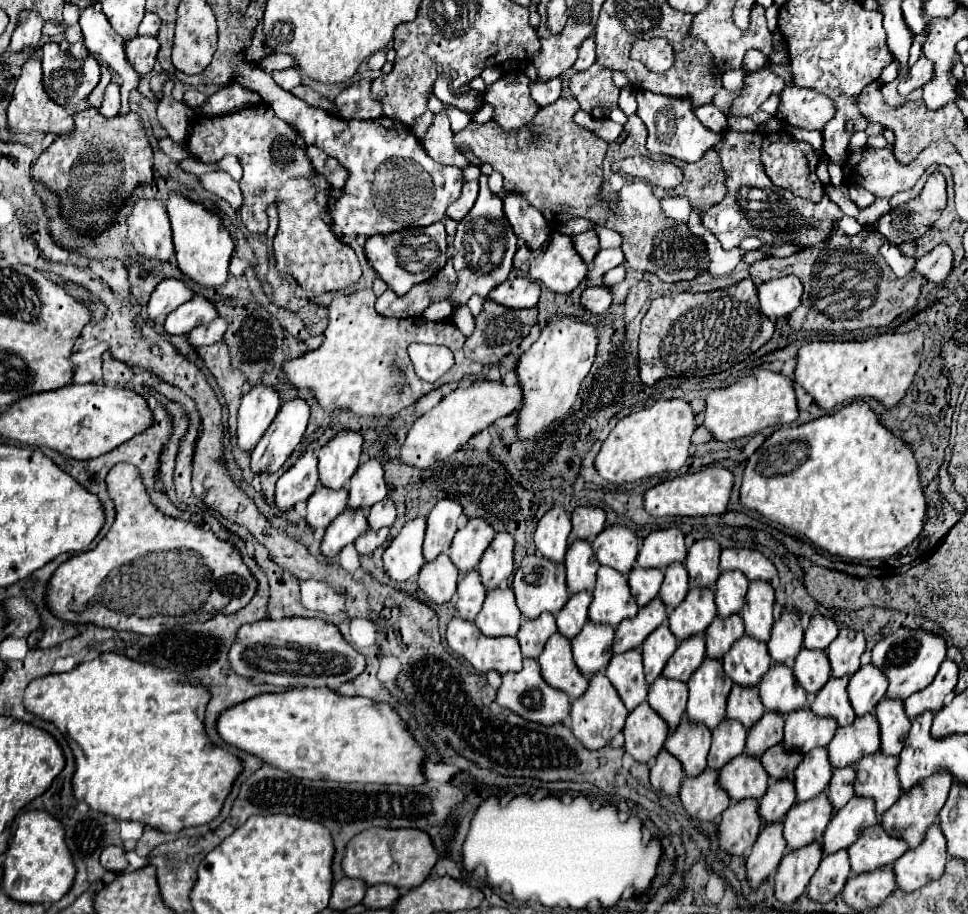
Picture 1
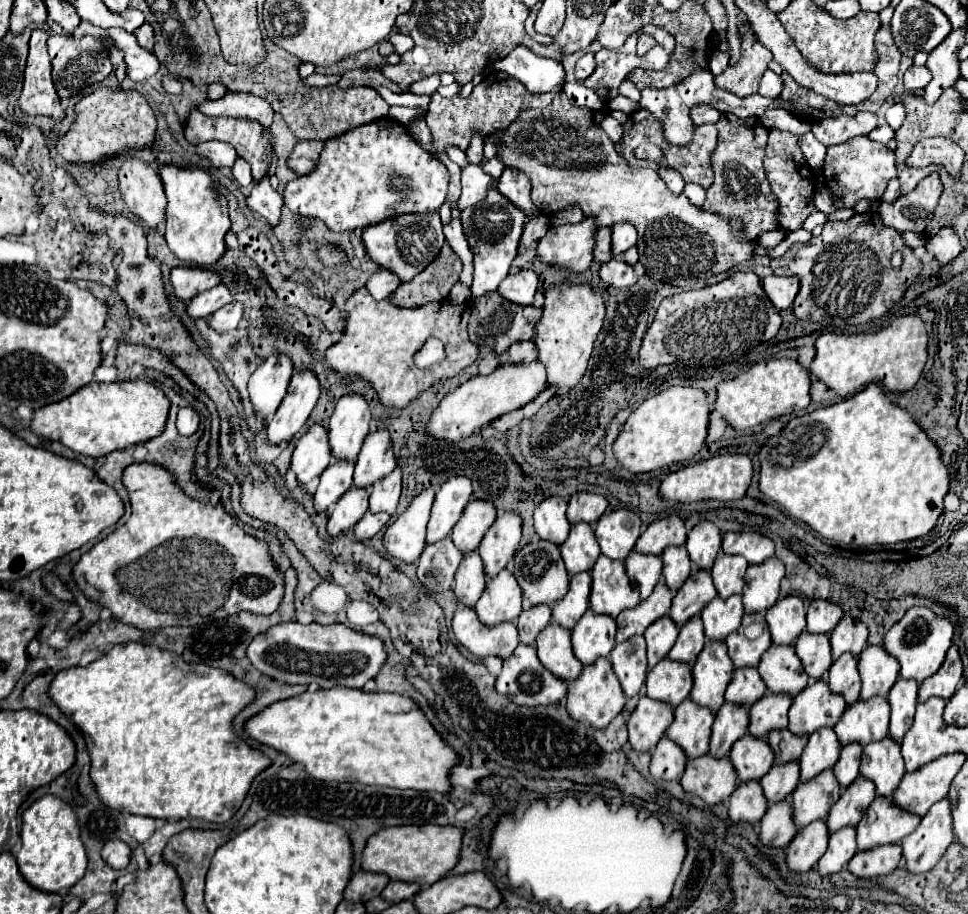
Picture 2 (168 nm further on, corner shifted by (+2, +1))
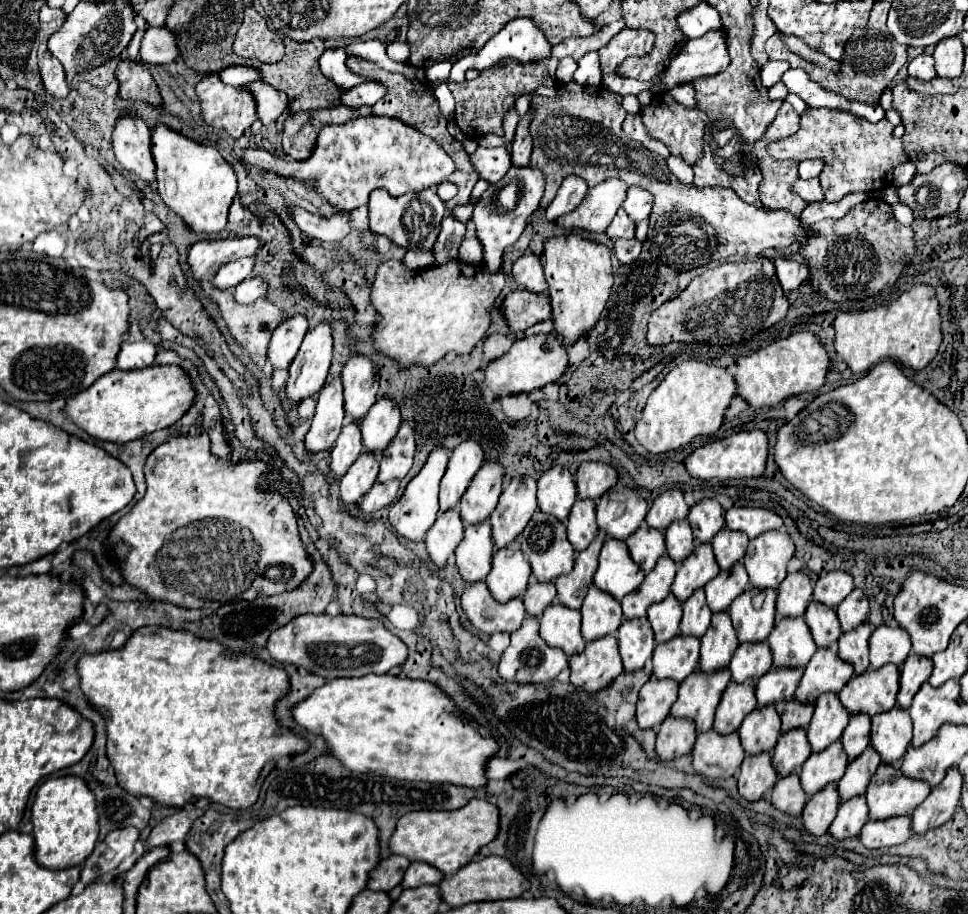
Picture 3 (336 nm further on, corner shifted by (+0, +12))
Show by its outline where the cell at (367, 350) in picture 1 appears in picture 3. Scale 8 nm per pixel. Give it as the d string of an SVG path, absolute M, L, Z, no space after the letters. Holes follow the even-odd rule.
M387 260L379 264L375 280L371 284L371 304L379 314L379 320L375 322L375 328L371 332L373 348L379 354L395 360L399 364L399 370L407 370L409 366L429 368L449 352L465 356L485 336L489 328L491 308L503 286L505 286L505 276L501 270L499 274L487 274L487 270L483 270L483 266L479 264L471 266L461 260L455 260L447 262L447 266L437 266L437 268L429 266L423 270L403 270L399 260Z

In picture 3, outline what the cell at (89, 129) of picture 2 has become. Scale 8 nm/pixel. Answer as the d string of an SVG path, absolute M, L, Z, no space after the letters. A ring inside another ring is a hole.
M123 54L123 60L115 72L115 78L119 82L119 96L123 100L129 100L129 102L145 100L153 108L161 106L159 90L153 82L151 74L147 72L147 68L141 62L131 62Z

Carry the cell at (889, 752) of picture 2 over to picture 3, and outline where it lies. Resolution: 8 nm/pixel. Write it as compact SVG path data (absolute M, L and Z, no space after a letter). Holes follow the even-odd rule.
M895 708L895 710L889 710L887 714L879 714L871 718L871 746L873 750L877 750L883 764L889 764L889 766L899 764L899 760L909 748L909 742L911 742L911 718L907 718L907 710Z

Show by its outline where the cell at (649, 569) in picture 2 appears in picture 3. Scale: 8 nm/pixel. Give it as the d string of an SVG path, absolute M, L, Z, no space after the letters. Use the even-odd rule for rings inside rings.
M641 526L635 534L631 534L631 538L627 538L627 546L633 562L649 574L657 560L665 554L665 536L661 530L647 530L647 526Z

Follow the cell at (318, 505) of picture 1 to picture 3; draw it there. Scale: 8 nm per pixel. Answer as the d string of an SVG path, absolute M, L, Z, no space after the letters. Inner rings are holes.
M347 424L339 438L335 448L331 450L331 472L333 478L343 478L347 474L347 470L351 468L351 464L359 458L363 446L361 446L361 438L359 438L359 426L351 426Z

